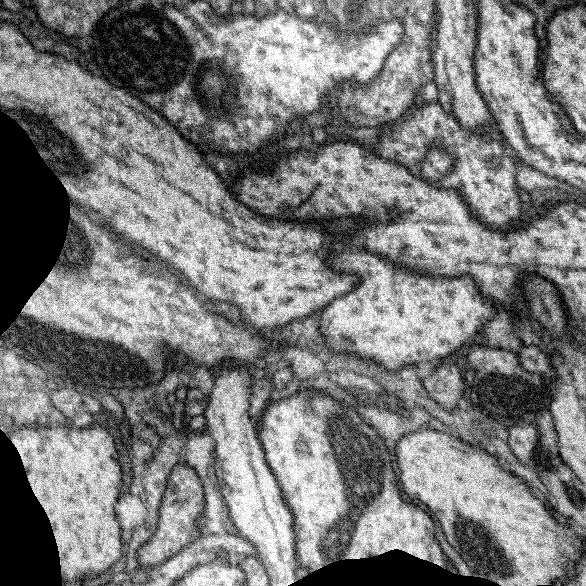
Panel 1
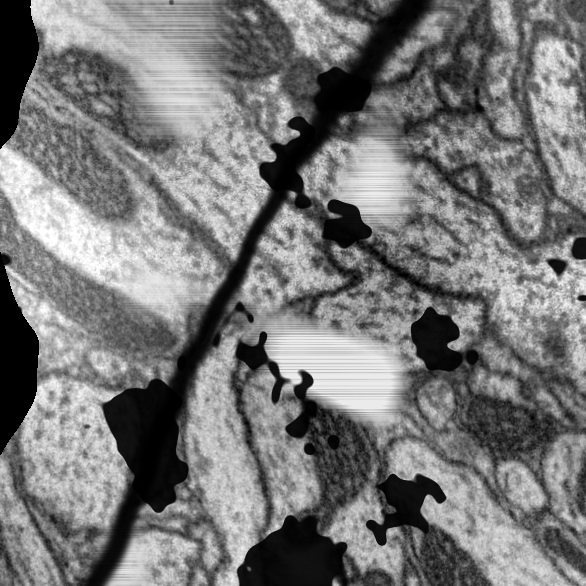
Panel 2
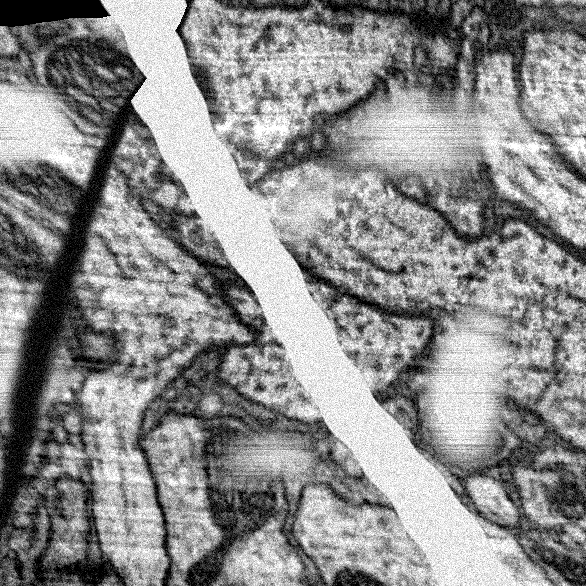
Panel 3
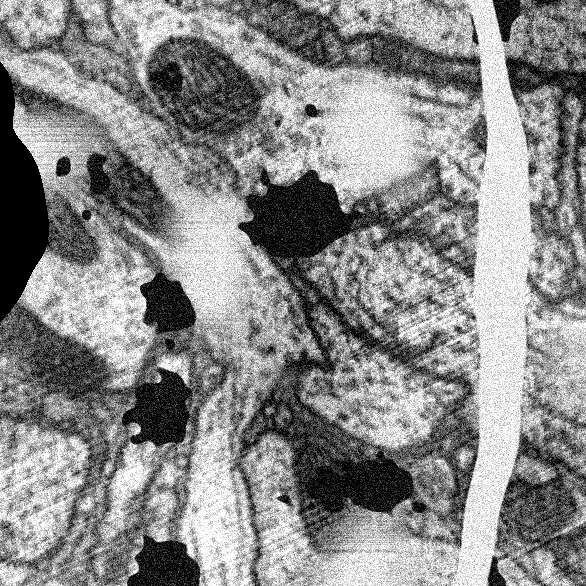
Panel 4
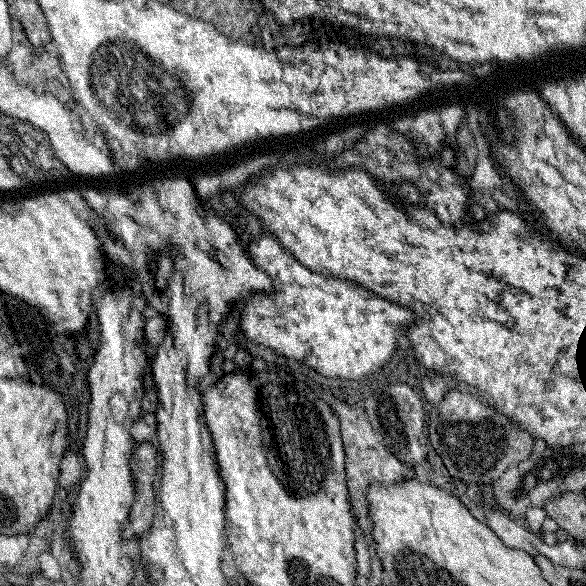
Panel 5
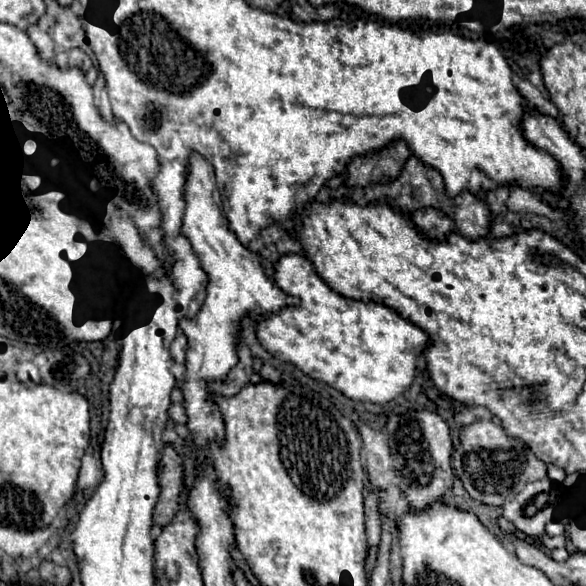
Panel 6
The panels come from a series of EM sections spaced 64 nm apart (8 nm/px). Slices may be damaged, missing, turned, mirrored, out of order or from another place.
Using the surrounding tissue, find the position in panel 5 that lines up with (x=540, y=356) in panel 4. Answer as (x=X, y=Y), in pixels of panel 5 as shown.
(x=458, y=286)

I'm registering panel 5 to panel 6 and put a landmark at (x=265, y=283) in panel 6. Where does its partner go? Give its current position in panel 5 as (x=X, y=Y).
(x=235, y=259)

